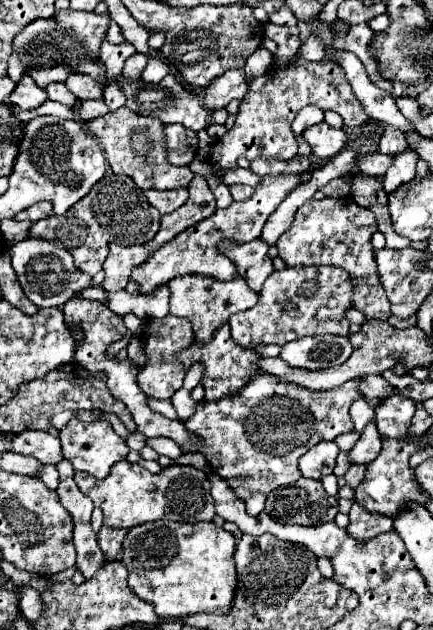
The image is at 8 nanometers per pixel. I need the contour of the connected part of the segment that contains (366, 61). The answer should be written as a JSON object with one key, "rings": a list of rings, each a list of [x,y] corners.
{"rings":[[[368,24],[350,26],[350,30],[348,30],[346,36],[336,36],[336,32],[332,32],[332,36],[334,36],[334,38],[332,38],[332,48],[344,48],[344,50],[354,52],[354,54],[360,58],[360,62],[364,64],[364,68],[368,70],[372,82],[376,82],[380,88],[384,88],[386,92],[392,94],[392,86],[390,86],[390,82],[378,78],[376,62],[374,62],[374,58],[370,56],[370,42],[372,42],[374,32],[370,30]]]}

